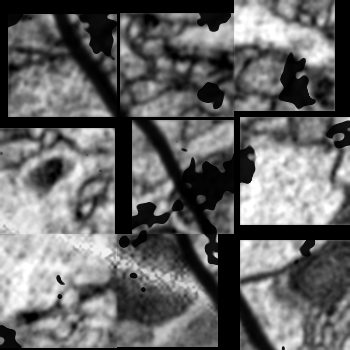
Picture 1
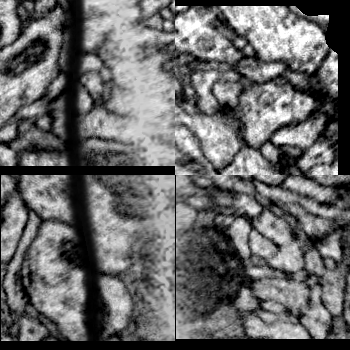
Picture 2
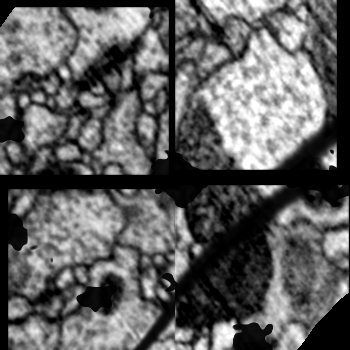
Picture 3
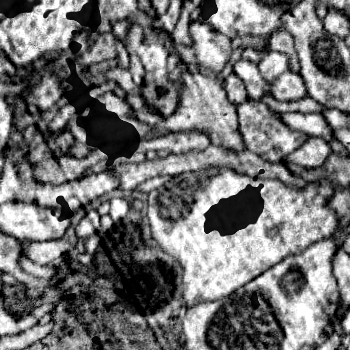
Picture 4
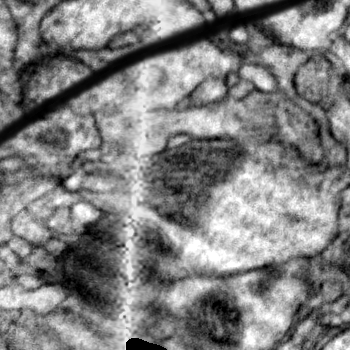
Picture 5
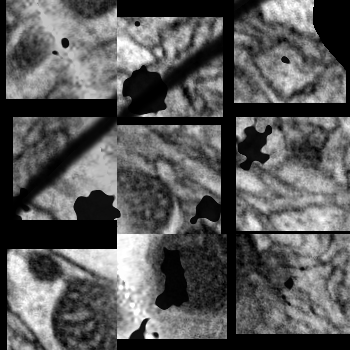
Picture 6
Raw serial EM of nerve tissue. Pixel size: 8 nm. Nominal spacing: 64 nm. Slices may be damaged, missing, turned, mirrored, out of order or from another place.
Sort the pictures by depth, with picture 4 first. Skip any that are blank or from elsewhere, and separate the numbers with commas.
4, 6, 2, 5, 3, 1

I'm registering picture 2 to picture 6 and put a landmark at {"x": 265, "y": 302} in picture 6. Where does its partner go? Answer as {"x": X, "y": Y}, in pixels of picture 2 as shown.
{"x": 246, "y": 312}

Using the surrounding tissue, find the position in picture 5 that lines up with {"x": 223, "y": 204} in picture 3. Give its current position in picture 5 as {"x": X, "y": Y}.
{"x": 184, "y": 183}

